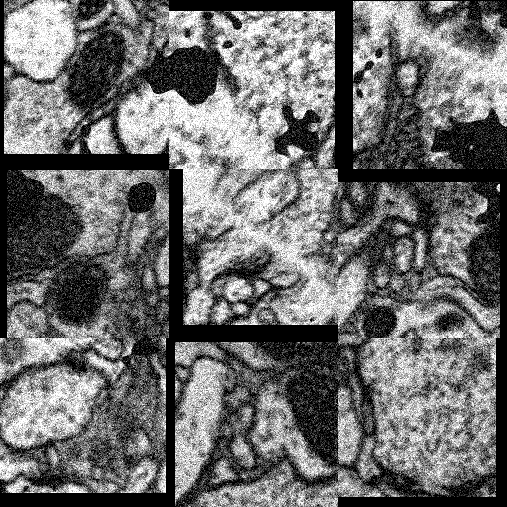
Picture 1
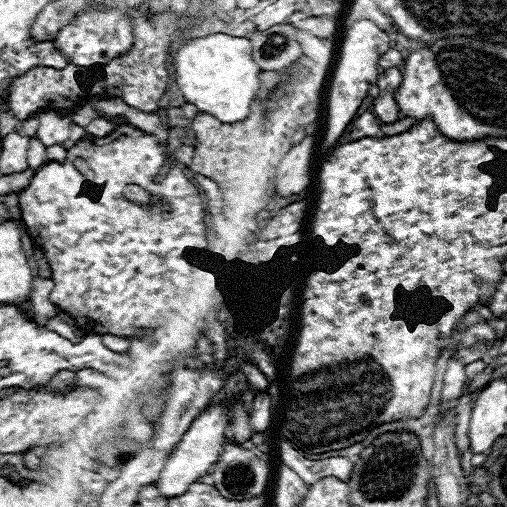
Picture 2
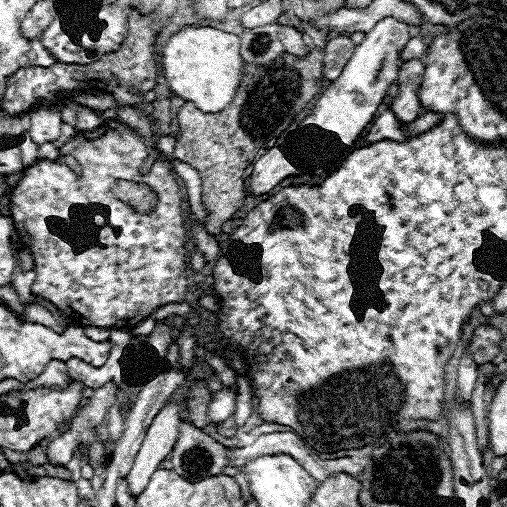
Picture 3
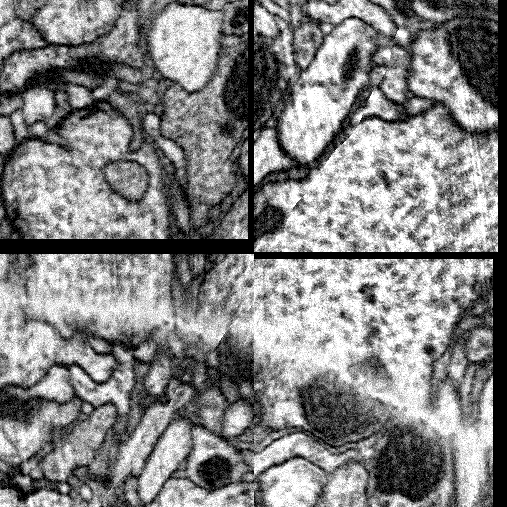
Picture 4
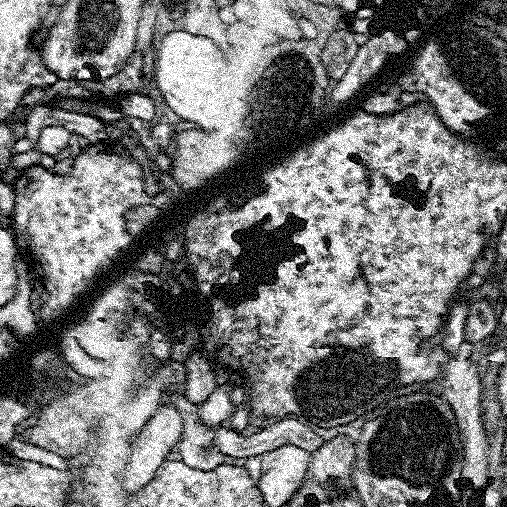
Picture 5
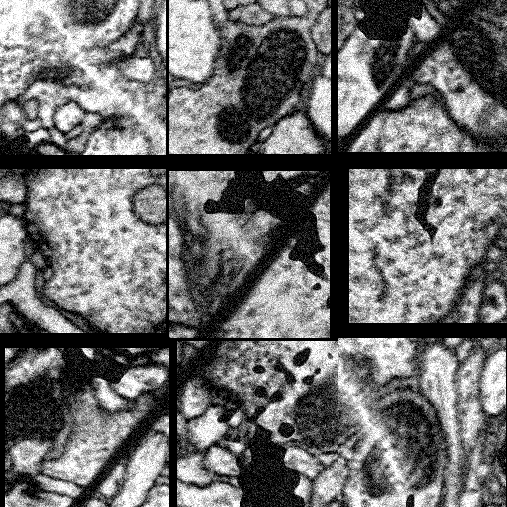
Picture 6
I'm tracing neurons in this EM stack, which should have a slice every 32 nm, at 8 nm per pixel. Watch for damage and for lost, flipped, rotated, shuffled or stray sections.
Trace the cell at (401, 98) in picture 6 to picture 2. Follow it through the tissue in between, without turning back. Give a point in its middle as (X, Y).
(366, 125)

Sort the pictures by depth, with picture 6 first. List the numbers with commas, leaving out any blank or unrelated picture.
6, 5, 4, 3, 2, 1

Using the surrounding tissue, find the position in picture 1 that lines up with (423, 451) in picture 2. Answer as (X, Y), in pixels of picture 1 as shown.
(114, 281)

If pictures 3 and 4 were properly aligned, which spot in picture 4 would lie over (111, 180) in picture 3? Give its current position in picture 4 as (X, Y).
(100, 160)

